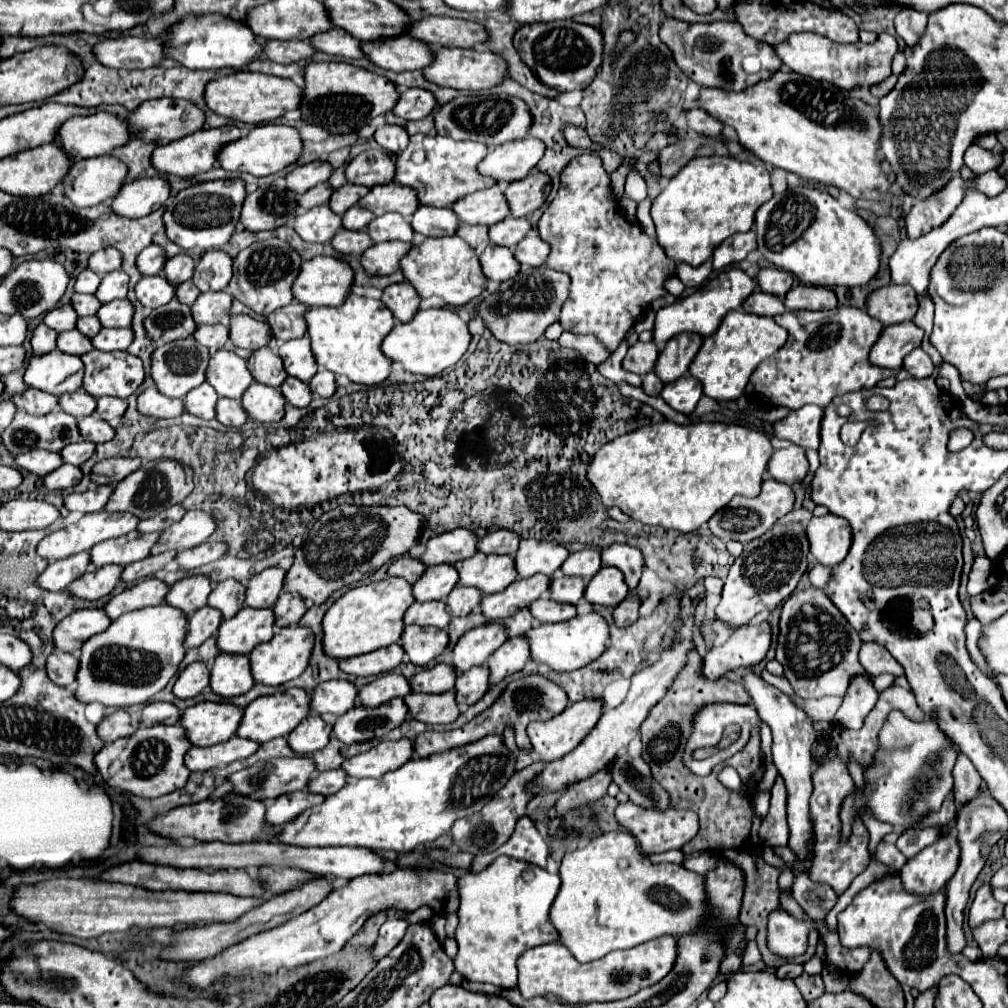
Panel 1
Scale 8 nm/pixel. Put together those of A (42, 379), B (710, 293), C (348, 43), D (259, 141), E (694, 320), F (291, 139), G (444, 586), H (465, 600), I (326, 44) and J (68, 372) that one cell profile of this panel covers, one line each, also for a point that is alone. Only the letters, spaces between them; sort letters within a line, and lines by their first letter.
A J
B E
C I
D F
G
H

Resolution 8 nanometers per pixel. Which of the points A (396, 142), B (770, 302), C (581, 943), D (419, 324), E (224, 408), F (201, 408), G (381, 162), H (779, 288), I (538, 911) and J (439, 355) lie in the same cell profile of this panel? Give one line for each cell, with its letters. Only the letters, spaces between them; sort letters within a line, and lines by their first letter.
A
B
C
D J
E
F
G
H
I

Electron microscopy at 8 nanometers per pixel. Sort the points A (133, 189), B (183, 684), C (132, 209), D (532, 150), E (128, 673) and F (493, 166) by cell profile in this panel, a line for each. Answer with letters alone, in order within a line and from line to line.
A C
B
D F
E

